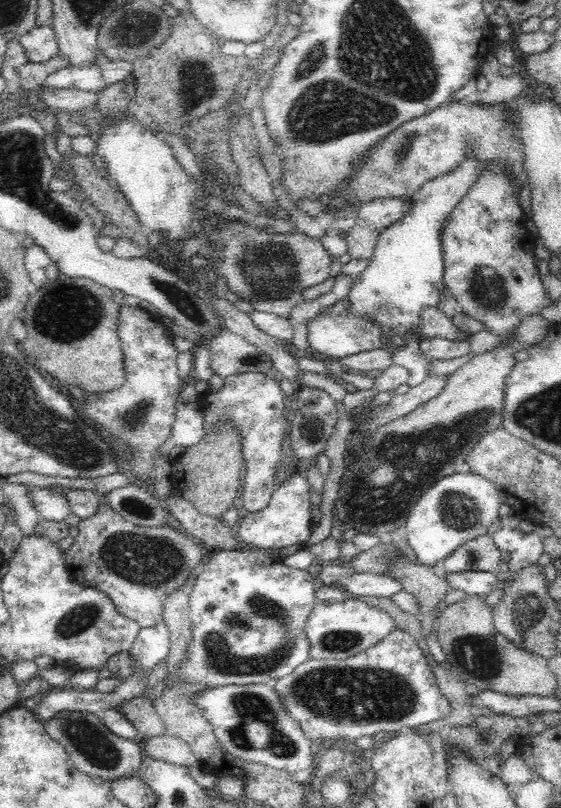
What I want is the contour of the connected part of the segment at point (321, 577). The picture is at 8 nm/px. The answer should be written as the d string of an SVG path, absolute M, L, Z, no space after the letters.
M350 564L327 565L318 572L315 579L319 586L339 586L351 598L377 596L389 598L403 589L401 582L387 574L356 573Z

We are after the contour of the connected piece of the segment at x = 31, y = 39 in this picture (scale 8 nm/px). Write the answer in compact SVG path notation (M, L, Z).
M50 24L32 28L28 33L18 37L30 62L46 62L60 54L59 46Z

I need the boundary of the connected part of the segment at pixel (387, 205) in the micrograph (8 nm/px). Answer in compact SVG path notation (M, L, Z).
M377 199L362 204L355 216L366 223L373 222L378 229L384 230L412 212L413 201L402 199Z

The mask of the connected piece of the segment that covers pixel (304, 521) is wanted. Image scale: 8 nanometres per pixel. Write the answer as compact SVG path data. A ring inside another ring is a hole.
M297 473L289 474L284 481L276 486L271 499L263 509L247 512L239 518L235 528L236 537L246 543L249 548L271 551L306 542L312 533L310 531L312 516L308 510L310 506L308 492L310 490L312 490L310 483L305 476Z

